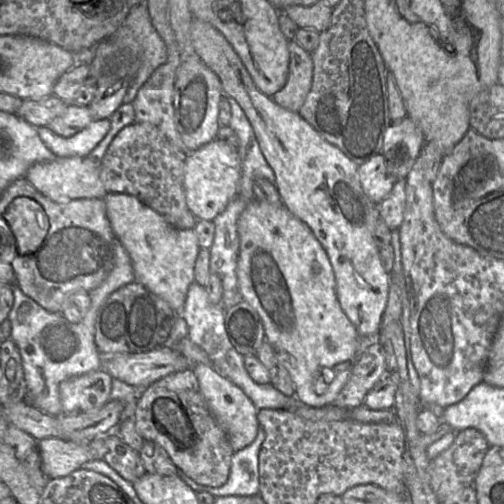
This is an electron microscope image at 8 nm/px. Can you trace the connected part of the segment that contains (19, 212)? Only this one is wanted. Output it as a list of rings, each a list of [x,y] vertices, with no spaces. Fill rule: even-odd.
[[[17,197],[7,207],[4,218],[19,254],[31,254],[39,249],[49,230],[48,216],[39,203]]]

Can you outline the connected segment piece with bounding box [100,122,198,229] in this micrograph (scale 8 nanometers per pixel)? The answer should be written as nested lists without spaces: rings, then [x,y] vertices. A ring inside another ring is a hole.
[[[132,123],[121,130],[106,151],[100,177],[108,193],[128,194],[151,207],[177,229],[193,229],[198,219],[190,211],[184,189],[185,161],[180,158],[158,127],[147,123]]]

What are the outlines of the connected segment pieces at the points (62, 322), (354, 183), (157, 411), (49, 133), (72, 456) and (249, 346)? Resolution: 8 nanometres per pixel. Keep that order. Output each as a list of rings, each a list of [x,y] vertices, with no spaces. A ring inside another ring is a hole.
[[[118,239],[114,241],[114,251],[114,267],[100,286],[88,292],[91,304],[79,323],[69,322],[59,312],[51,313],[45,310],[33,299],[23,294],[16,283],[12,284],[14,301],[8,320],[11,323],[10,338],[19,349],[23,366],[26,384],[26,395],[23,402],[51,416],[65,414],[59,396],[60,382],[101,369],[101,353],[95,344],[95,323],[99,309],[110,294],[135,281],[130,256]],[[24,303],[30,306],[30,311],[24,321],[19,323],[17,314]]]
[[[192,18],[191,42],[195,54],[218,77],[223,93],[233,97],[247,116],[260,149],[273,169],[283,204],[313,232],[327,253],[332,265],[336,295],[339,304],[363,339],[376,339],[383,321],[390,289],[390,273],[382,264],[379,247],[373,239],[376,222],[380,219],[378,204],[364,193],[358,176],[358,164],[347,157],[339,148],[327,142],[297,112],[277,104],[263,94],[254,84],[248,71],[226,38],[210,23]]]
[[[193,368],[169,374],[141,390],[134,419],[138,434],[160,445],[173,464],[196,483],[216,488],[227,482],[234,450],[209,411]]]
[[[109,119],[93,121],[71,137],[59,136],[46,126],[37,128],[43,143],[57,157],[89,156],[109,129]]]
[[[49,437],[39,440],[37,446],[41,470],[49,479],[66,476],[92,460],[87,444]]]
[[[245,300],[229,308],[225,327],[230,342],[243,356],[256,355],[265,341],[265,331],[258,312]]]

